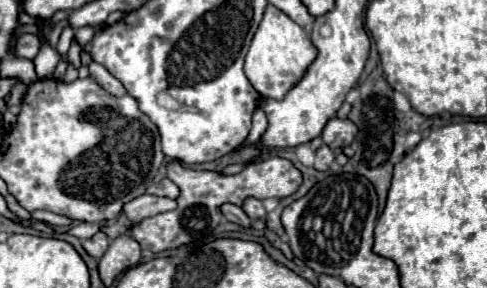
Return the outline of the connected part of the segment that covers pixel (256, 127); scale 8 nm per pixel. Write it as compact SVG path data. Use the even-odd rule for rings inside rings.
M259 97L259 101L257 101L257 109L255 109L255 113L253 113L253 127L251 127L251 131L249 131L249 137L247 137L247 141L245 143L257 143L259 141L259 137L265 133L265 129L267 129L267 117L265 117L265 113L263 113L263 109L261 109L261 97Z

